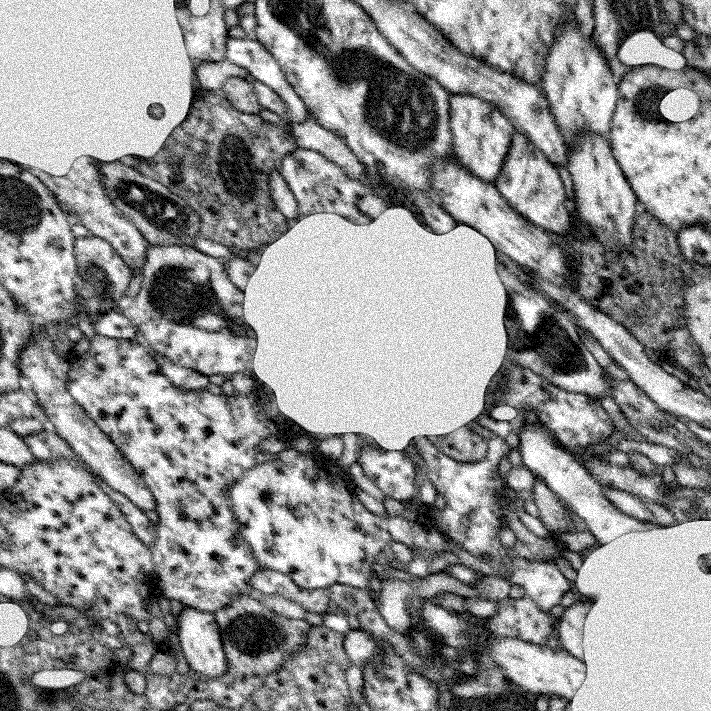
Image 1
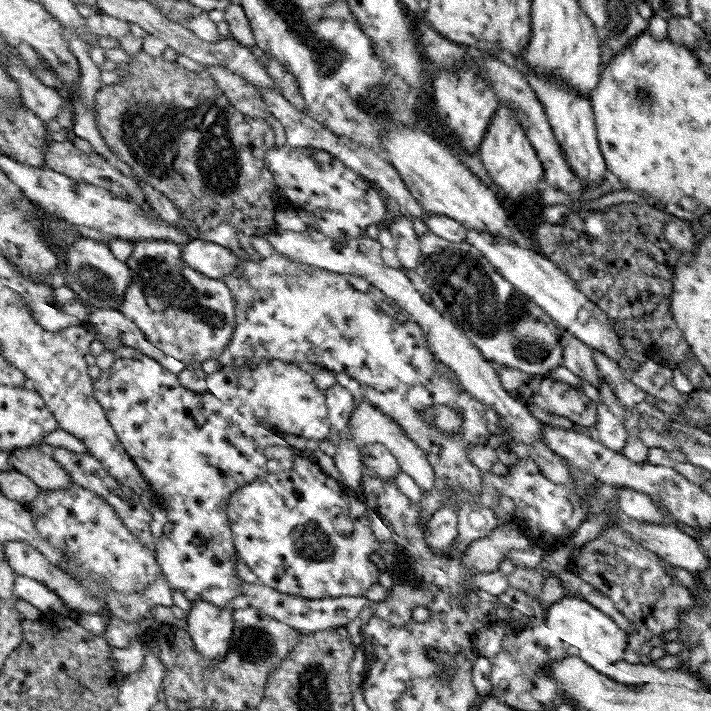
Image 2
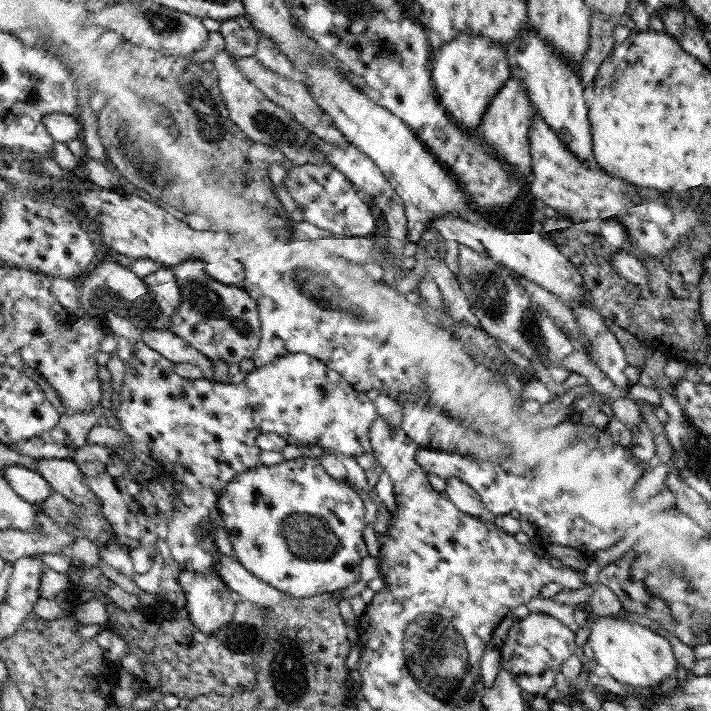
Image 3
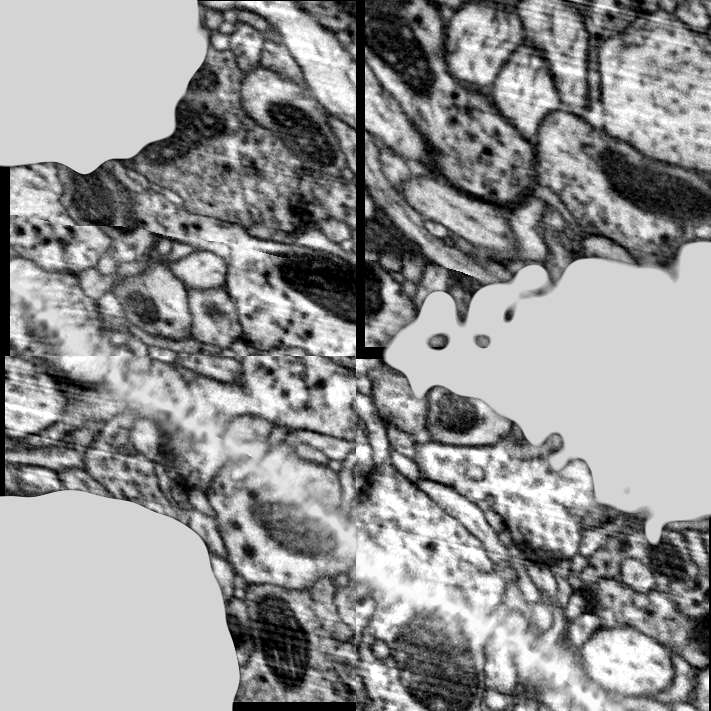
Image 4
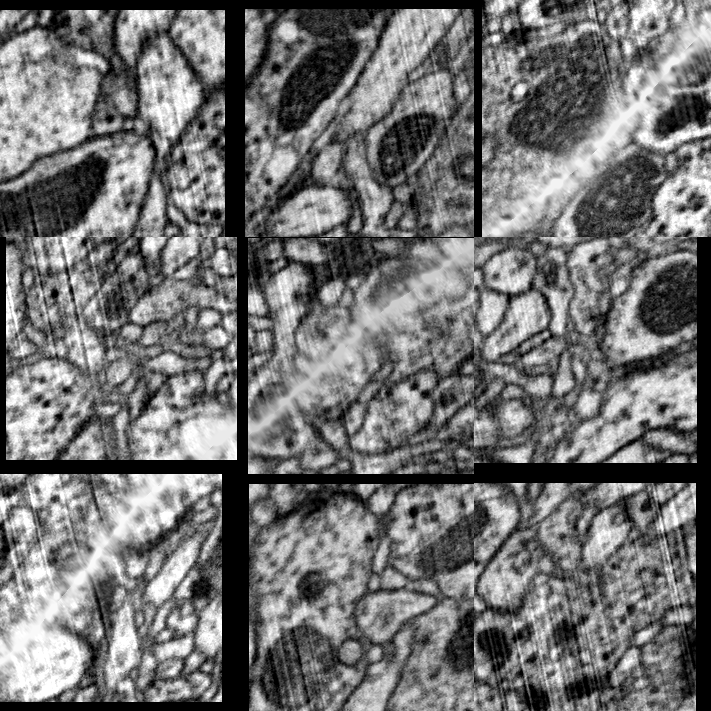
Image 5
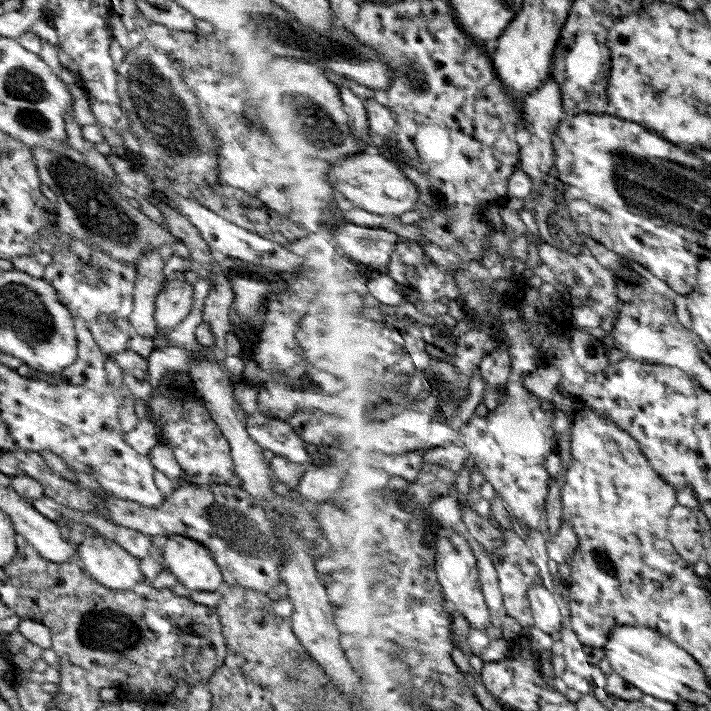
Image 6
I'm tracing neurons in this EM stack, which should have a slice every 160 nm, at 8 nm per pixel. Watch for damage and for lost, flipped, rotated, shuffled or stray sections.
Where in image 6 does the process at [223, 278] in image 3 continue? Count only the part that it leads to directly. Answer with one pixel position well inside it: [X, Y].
[173, 306]

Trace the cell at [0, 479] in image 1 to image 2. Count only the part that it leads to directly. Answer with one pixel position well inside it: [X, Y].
[15, 485]

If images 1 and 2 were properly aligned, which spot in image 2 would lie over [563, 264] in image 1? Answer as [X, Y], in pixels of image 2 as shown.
[547, 255]

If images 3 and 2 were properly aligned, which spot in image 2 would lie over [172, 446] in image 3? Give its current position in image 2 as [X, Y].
[168, 453]

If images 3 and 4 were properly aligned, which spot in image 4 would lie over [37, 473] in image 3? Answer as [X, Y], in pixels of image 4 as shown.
[41, 469]

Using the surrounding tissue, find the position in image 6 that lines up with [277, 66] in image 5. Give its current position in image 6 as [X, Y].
[439, 44]

